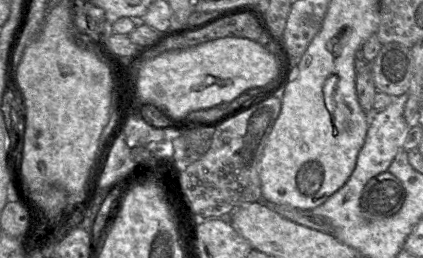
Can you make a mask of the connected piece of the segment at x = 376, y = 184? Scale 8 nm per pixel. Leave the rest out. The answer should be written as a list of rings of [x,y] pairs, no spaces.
[[[387,170],[372,177],[364,186],[360,198],[361,215],[369,221],[392,216],[404,200],[401,181]]]

